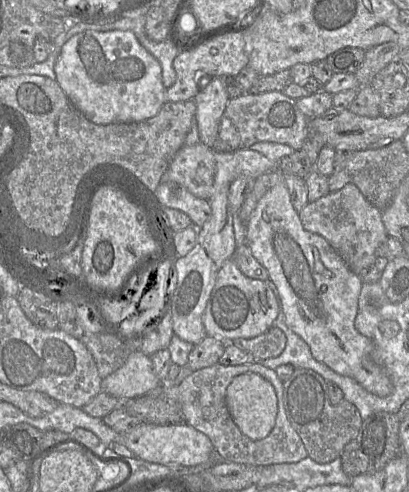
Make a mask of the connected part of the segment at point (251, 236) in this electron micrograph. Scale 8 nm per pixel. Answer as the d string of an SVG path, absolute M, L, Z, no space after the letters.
M284 179L274 184L258 201L247 223L246 244L268 271L269 280L277 287L286 325L308 344L312 356L334 372L354 379L368 392L379 397L390 395L393 385L385 370L372 359L373 342L360 334L354 326L363 282L322 236L303 228Z

